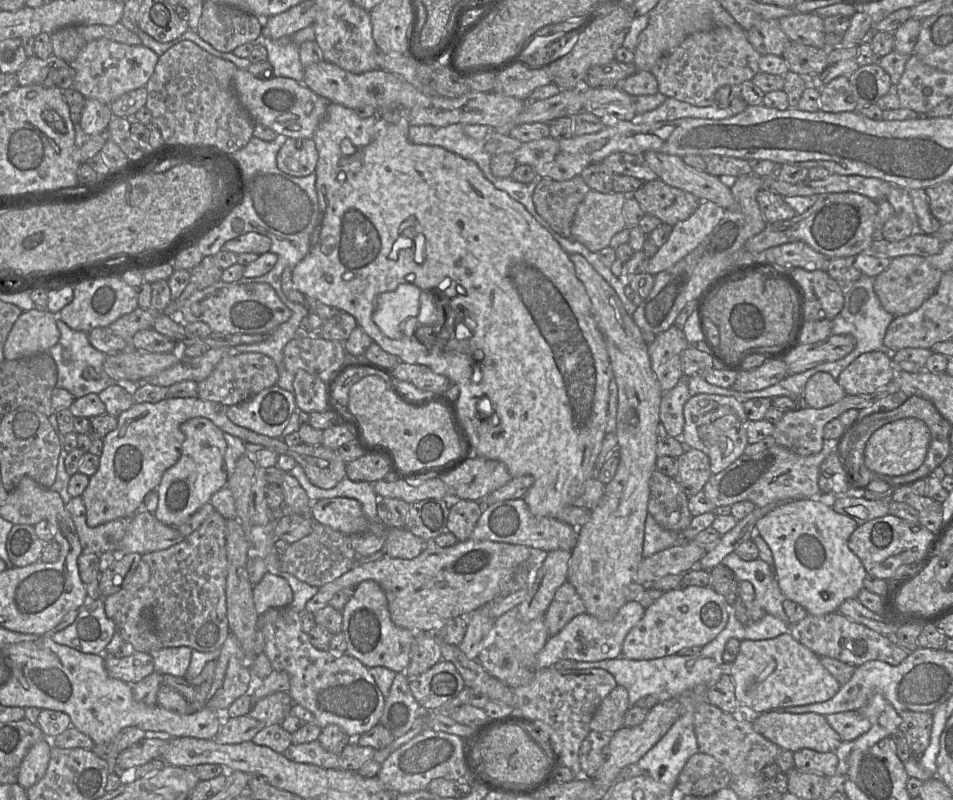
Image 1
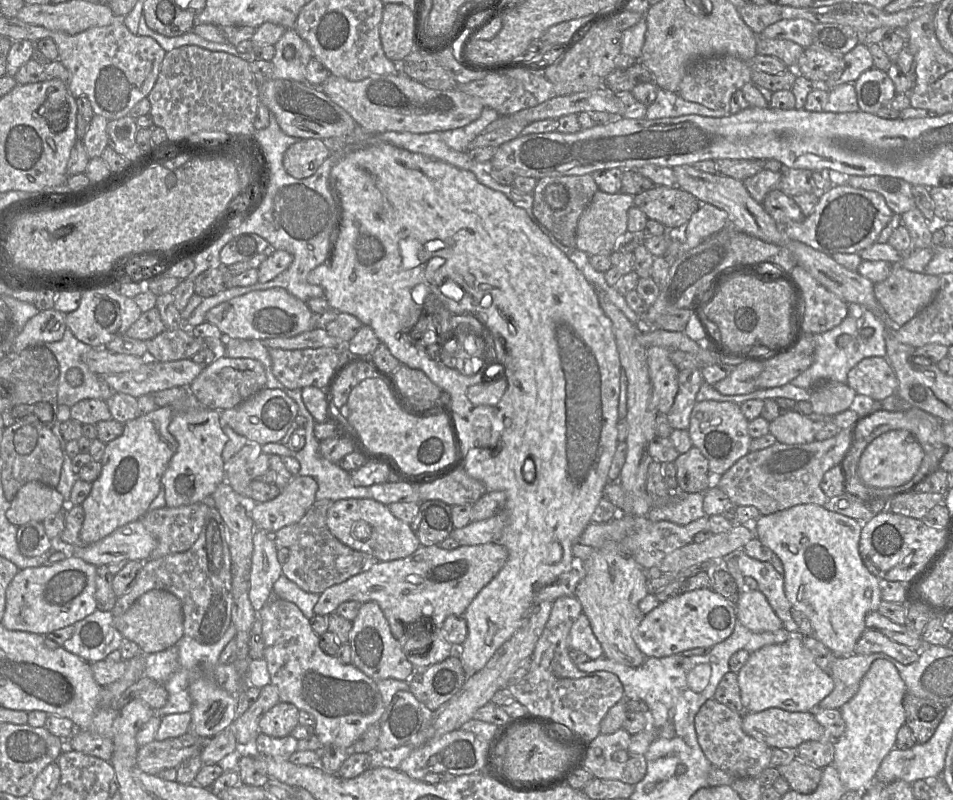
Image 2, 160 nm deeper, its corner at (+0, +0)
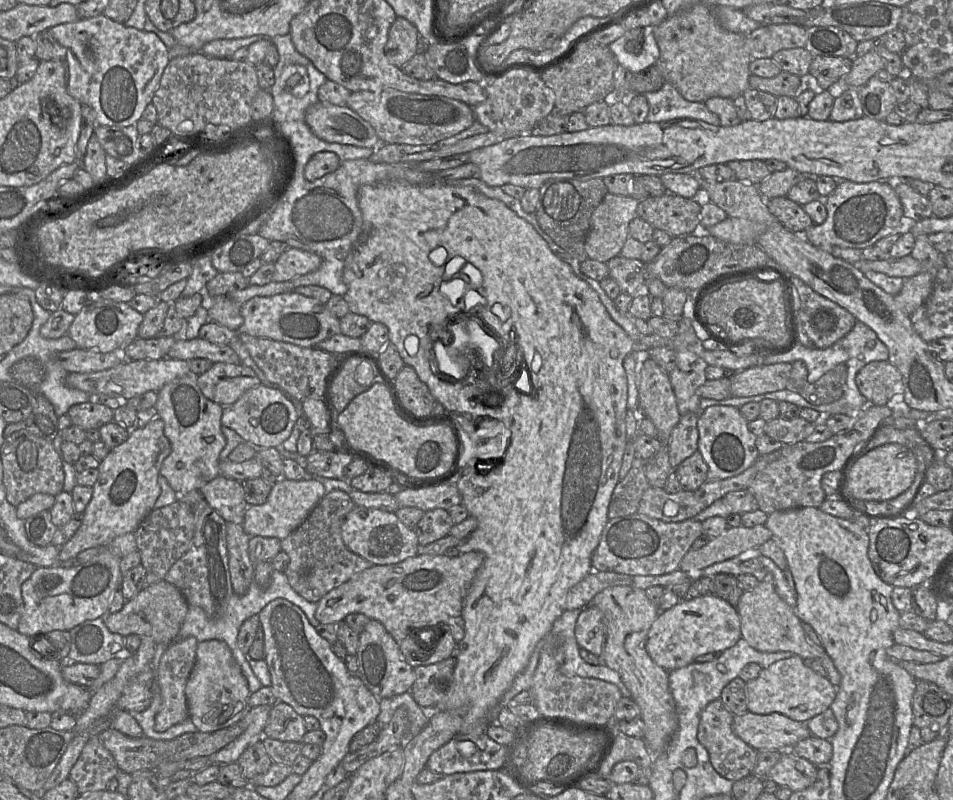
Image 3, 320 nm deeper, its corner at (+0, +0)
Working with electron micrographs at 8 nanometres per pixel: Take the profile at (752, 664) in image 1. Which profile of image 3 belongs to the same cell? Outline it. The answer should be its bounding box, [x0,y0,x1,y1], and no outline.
[746,655,837,723]

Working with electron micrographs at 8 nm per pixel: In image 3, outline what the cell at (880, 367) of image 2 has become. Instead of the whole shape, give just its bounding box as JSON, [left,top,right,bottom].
[855,361,904,405]

